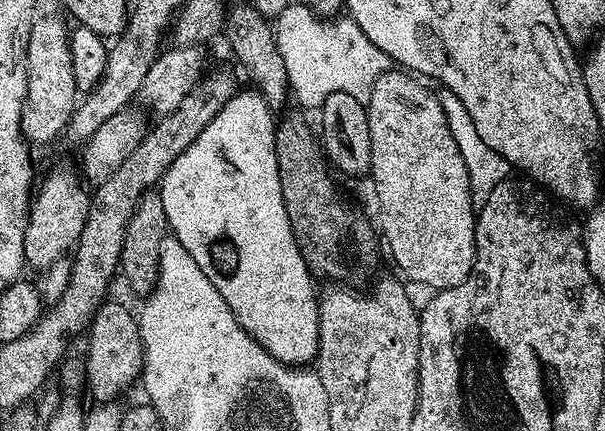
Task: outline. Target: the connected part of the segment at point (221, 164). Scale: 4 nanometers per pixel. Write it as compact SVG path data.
M246 87L243 93L242 90L235 92L234 96L230 98L230 102L218 112L216 119L212 119L212 123L208 123L208 127L204 127L204 131L200 131L198 138L171 163L168 171L162 176L160 192L169 232L176 239L180 239L180 243L184 243L184 251L188 251L188 255L192 255L192 259L196 259L196 267L200 267L200 271L204 271L204 275L208 275L208 279L212 279L212 287L216 287L216 291L220 291L220 295L224 295L224 303L228 303L228 307L232 307L232 315L236 315L240 327L244 327L248 331L248 335L256 343L260 343L260 347L264 347L264 351L268 351L268 355L272 355L281 365L306 367L318 355L318 303L320 297L317 292L314 294L315 278L306 268L304 259L300 255L300 247L296 243L294 232L288 223L288 211L284 207L284 199L280 195L280 171L276 171L276 151L274 150L275 124L275 114L268 107L265 99L253 88Z

